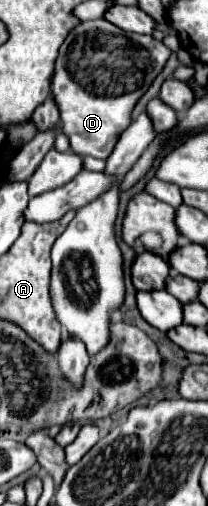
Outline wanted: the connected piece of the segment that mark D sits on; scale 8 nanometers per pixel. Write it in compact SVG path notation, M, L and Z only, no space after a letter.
M106 19L84 21L78 27L74 27L70 31L70 37L66 37L66 41L60 47L54 81L52 81L52 97L60 109L62 131L70 137L70 149L82 157L90 155L96 159L108 159L120 133L132 121L134 105L144 95L144 91L148 91L152 81L160 75L170 55L172 51L162 41L156 41L152 35L132 33L128 37Z

